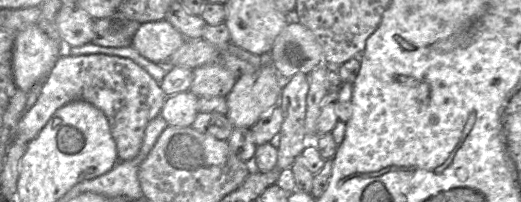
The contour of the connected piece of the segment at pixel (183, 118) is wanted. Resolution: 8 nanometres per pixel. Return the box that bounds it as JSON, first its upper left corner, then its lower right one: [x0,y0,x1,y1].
[160,90,198,127]

